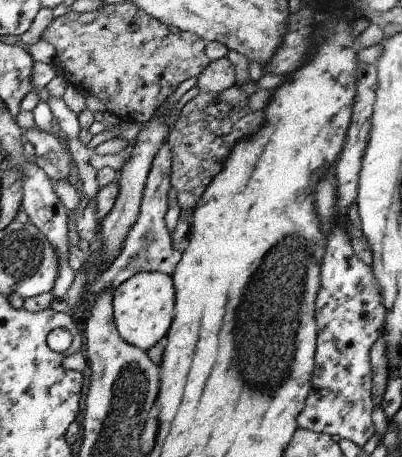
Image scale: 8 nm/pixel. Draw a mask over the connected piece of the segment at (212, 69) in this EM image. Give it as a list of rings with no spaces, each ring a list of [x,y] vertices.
[[[224,56],[218,60],[211,61],[202,74],[197,76],[197,83],[200,93],[221,93],[236,86],[236,70]]]

